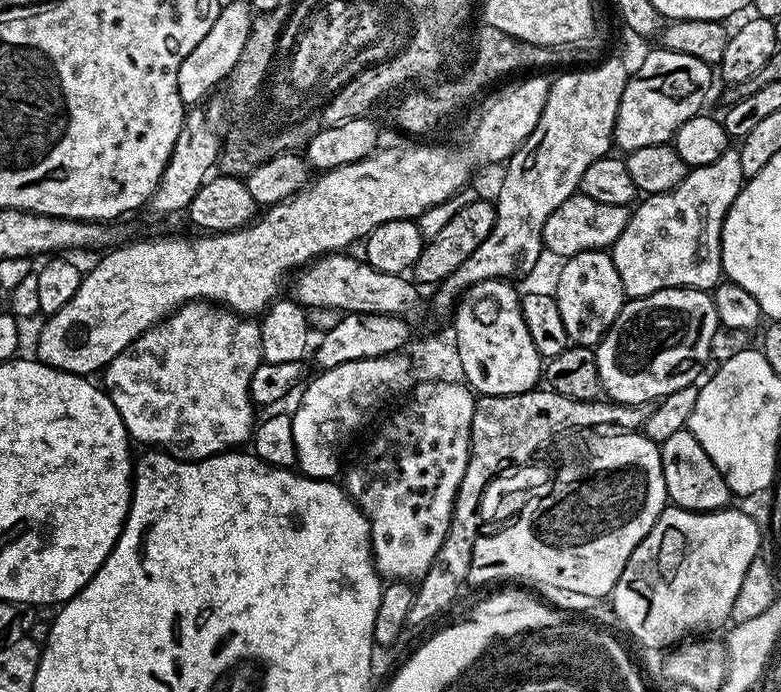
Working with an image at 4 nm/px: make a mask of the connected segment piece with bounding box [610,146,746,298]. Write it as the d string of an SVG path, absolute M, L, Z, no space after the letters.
M729 146L718 158L718 162L691 169L688 176L682 178L678 186L674 186L674 190L657 196L644 196L629 215L626 230L618 234L616 243L610 249L614 266L618 266L618 278L622 278L625 297L649 296L663 288L715 289L722 280L720 255L726 214L745 183L740 153L735 147Z

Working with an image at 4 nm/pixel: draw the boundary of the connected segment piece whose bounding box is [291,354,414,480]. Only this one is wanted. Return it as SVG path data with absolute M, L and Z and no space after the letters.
M391 354L342 362L316 375L320 376L312 376L303 385L300 405L291 413L296 463L299 471L311 480L332 480L342 472L340 447L375 414L383 400L399 392L407 393L413 387L414 364L403 354Z

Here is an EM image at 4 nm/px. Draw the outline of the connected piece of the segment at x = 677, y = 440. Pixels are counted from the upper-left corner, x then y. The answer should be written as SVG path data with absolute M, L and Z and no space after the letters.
M687 430L666 438L659 446L662 462L662 478L666 478L666 490L669 501L677 508L685 508L691 512L716 512L720 508L729 507L733 494L726 486L718 466L710 462L710 454L702 450L698 438Z

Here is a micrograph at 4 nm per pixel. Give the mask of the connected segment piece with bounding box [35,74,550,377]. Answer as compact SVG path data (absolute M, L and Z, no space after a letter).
M528 74L523 78L516 78L511 82L501 83L495 90L489 91L487 95L479 101L479 104L481 103L480 113L476 116L476 125L473 126L472 133L469 134L468 141L466 141L465 144L436 144L433 148L381 147L379 150L372 152L369 156L363 156L360 160L355 160L349 164L343 164L337 168L327 169L323 174L317 175L320 177L318 177L317 180L315 177L315 179L309 183L307 188L303 188L302 191L290 197L289 200L283 200L281 204L271 205L271 207L265 211L268 212L265 216L264 213L257 215L256 219L253 220L252 223L247 224L244 228L239 228L233 232L196 234L196 237L194 237L193 240L172 238L170 236L162 236L158 240L136 240L133 244L124 244L121 248L113 247L111 250L108 250L113 250L113 252L105 251L103 253L105 256L101 258L100 264L94 265L90 270L87 269L83 282L78 286L77 292L74 293L74 298L70 298L70 302L66 302L66 306L62 306L62 310L58 310L55 314L47 317L47 319L43 321L45 324L41 326L40 337L36 340L35 355L42 361L42 363L48 364L51 368L57 368L63 372L72 372L75 376L91 377L93 375L92 372L97 371L96 373L99 373L101 370L107 368L108 363L110 363L114 358L118 358L118 354L122 354L122 350L126 350L126 346L130 346L134 343L143 332L150 330L153 326L160 323L160 321L171 316L172 313L179 312L181 306L188 304L192 300L206 300L213 304L230 308L232 311L241 314L256 314L252 312L258 312L258 314L263 313L265 309L267 309L269 305L271 305L272 302L281 295L280 287L283 286L284 279L286 279L288 275L291 277L297 270L303 269L305 266L311 264L312 261L319 260L322 256L339 252L341 250L348 250L353 243L356 241L363 241L374 229L378 226L382 226L386 222L390 222L391 220L416 220L432 207L436 207L440 203L446 202L451 199L452 196L460 192L461 189L469 187L470 180L468 179L471 178L472 171L474 171L475 168L480 168L483 164L503 165L508 161L508 159L526 142L526 138L532 133L534 126L538 126L538 118L542 118L542 110L546 106L548 86L550 83L549 77L546 78L544 76L547 75Z

